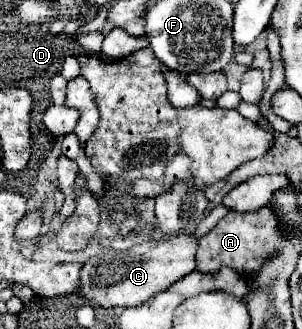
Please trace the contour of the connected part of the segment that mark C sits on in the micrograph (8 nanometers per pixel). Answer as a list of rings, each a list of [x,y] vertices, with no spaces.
[[[178,234],[168,240],[146,240],[128,250],[106,250],[84,264],[78,292],[104,308],[140,306],[182,276],[196,270],[196,250],[198,242],[194,234]]]

